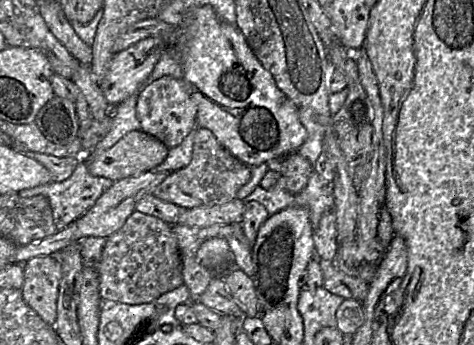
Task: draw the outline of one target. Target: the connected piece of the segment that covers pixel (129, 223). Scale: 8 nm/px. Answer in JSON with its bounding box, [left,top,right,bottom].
[98,210,183,305]

